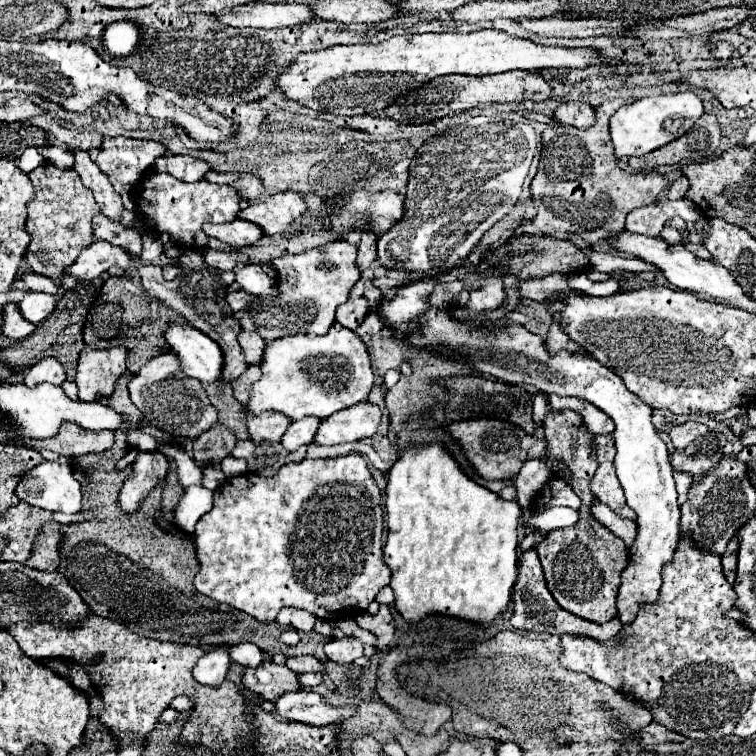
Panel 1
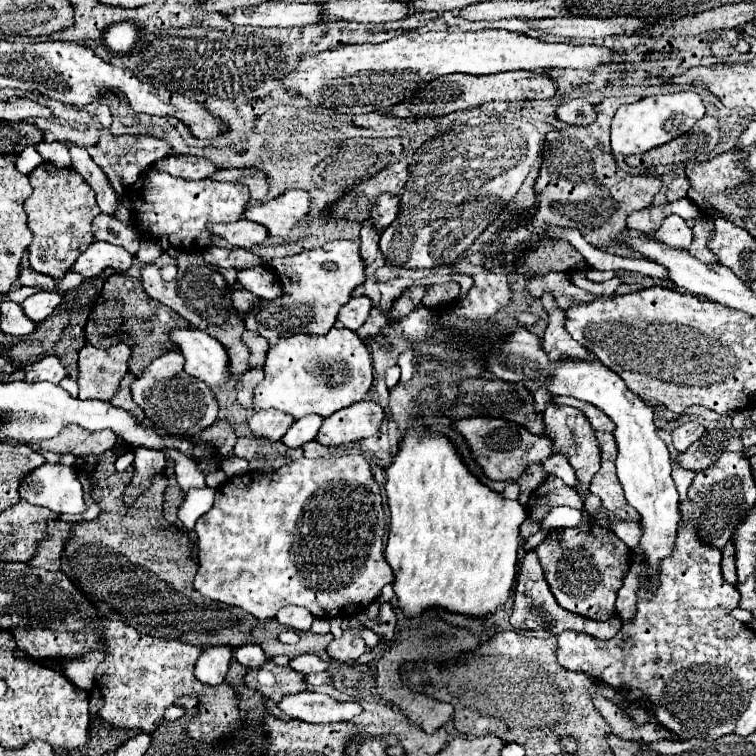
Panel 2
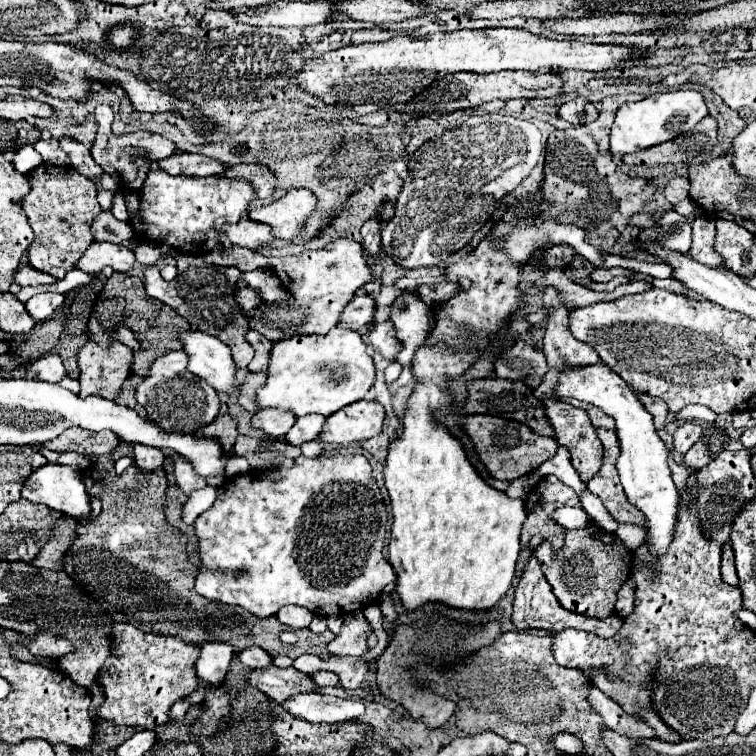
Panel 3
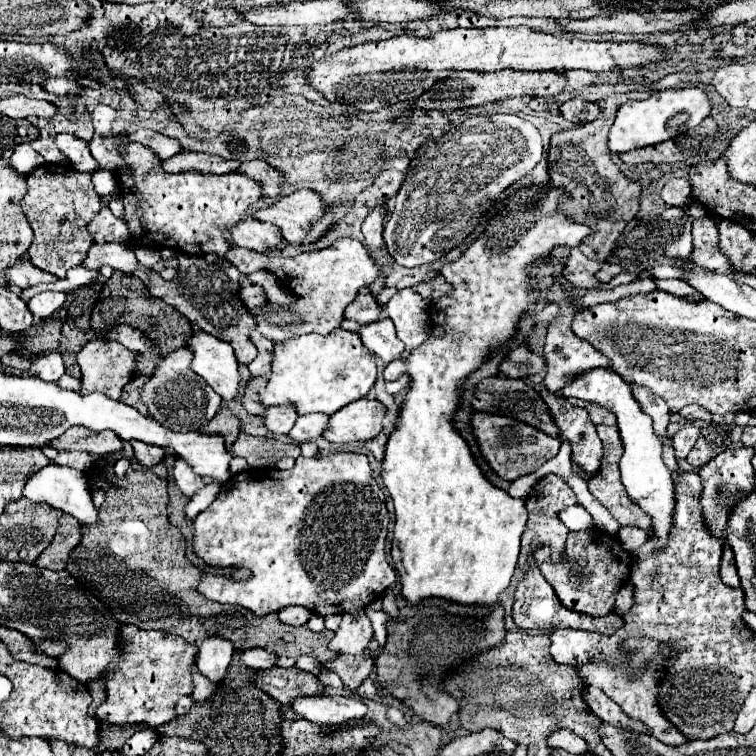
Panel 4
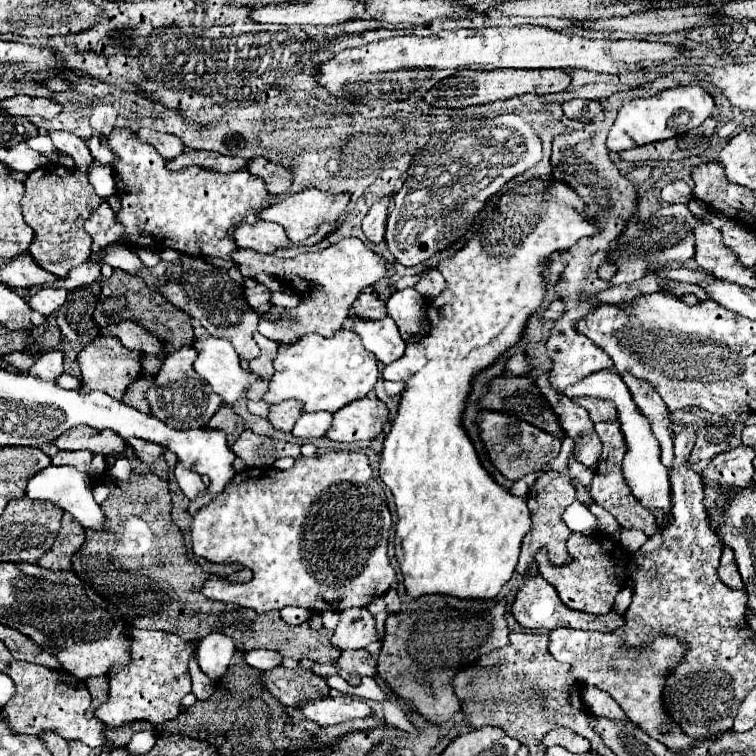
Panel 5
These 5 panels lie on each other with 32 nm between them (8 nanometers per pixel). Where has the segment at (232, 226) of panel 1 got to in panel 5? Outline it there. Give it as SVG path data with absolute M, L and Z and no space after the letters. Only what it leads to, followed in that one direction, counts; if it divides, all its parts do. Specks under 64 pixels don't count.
M244 222L234 230L234 242L238 248L250 248L262 254L274 254L278 248L288 248L290 240L274 222Z

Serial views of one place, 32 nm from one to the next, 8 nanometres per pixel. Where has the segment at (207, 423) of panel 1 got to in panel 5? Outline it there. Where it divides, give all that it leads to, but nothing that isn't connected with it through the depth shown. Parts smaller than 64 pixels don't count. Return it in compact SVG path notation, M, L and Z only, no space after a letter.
M184 346L176 352L170 352L162 364L160 370L154 376L154 382L146 390L146 400L150 404L150 414L168 424L170 428L178 430L190 430L190 428L204 428L208 420L216 414L216 410L222 404L222 398L212 392L210 386L204 386L204 380L194 372L194 348Z

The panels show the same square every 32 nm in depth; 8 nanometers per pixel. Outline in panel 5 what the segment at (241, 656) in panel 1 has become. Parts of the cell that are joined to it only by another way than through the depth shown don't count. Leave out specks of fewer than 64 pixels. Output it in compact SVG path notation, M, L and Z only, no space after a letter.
M250 650L244 654L244 662L256 670L262 670L262 672L280 666L280 660L282 658L270 650Z

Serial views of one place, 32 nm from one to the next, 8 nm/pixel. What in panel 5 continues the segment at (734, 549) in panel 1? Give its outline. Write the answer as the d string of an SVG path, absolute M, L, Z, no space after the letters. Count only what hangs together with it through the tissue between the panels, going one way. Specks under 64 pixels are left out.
M726 546L724 552L722 552L722 560L720 560L720 568L718 568L718 574L722 578L724 584L728 584L730 588L742 588L742 578L738 576L738 568L734 564L734 554L730 552L730 548Z

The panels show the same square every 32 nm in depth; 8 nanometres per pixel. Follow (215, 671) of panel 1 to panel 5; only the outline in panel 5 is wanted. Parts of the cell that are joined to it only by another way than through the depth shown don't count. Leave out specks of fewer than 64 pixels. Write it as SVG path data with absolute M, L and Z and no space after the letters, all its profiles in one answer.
M212 632L208 634L198 650L196 650L196 660L198 660L198 666L200 670L210 678L210 680L220 680L222 674L226 672L228 664L230 664L230 658L234 654L234 642L226 636L222 636L220 632Z

